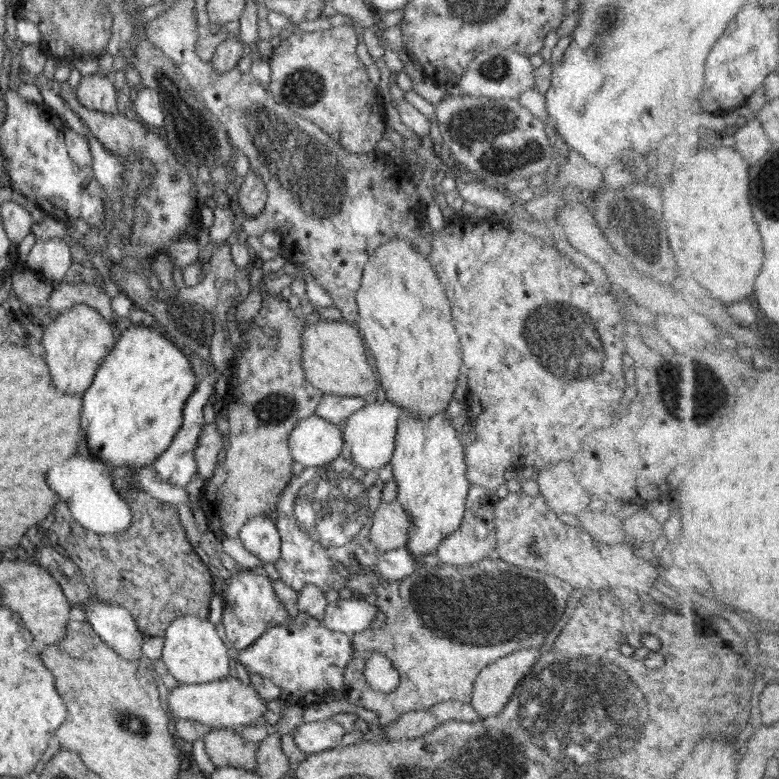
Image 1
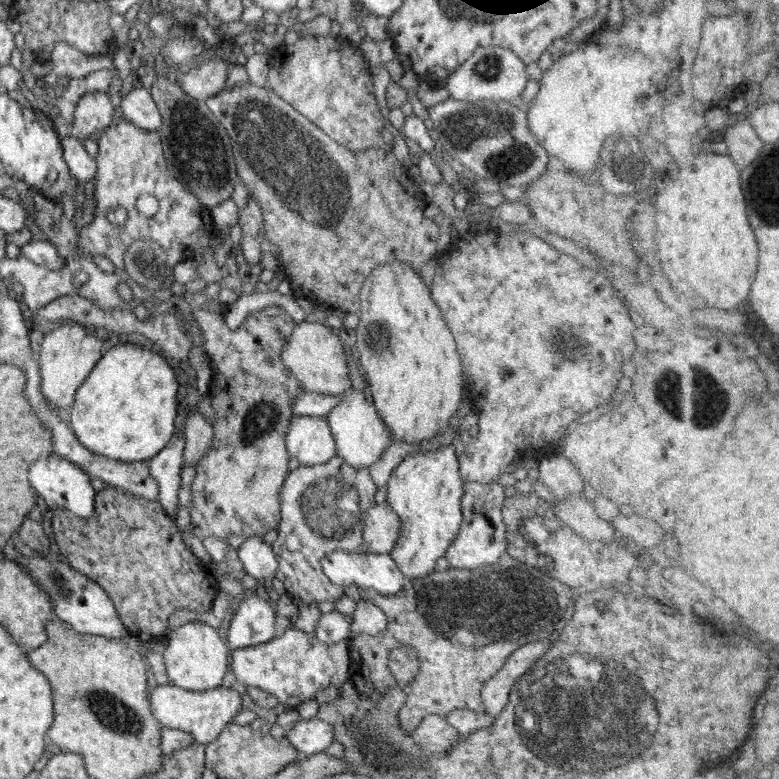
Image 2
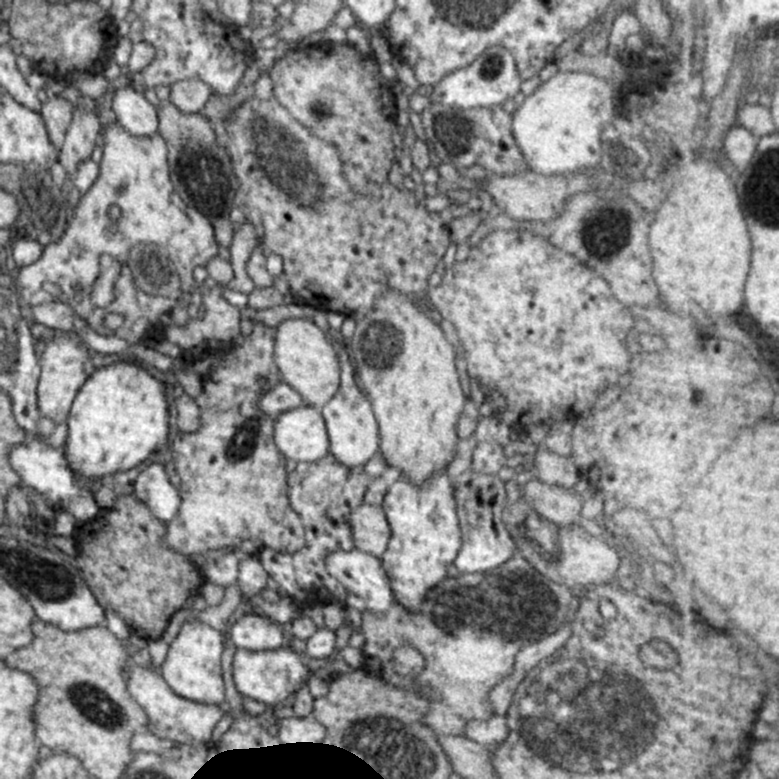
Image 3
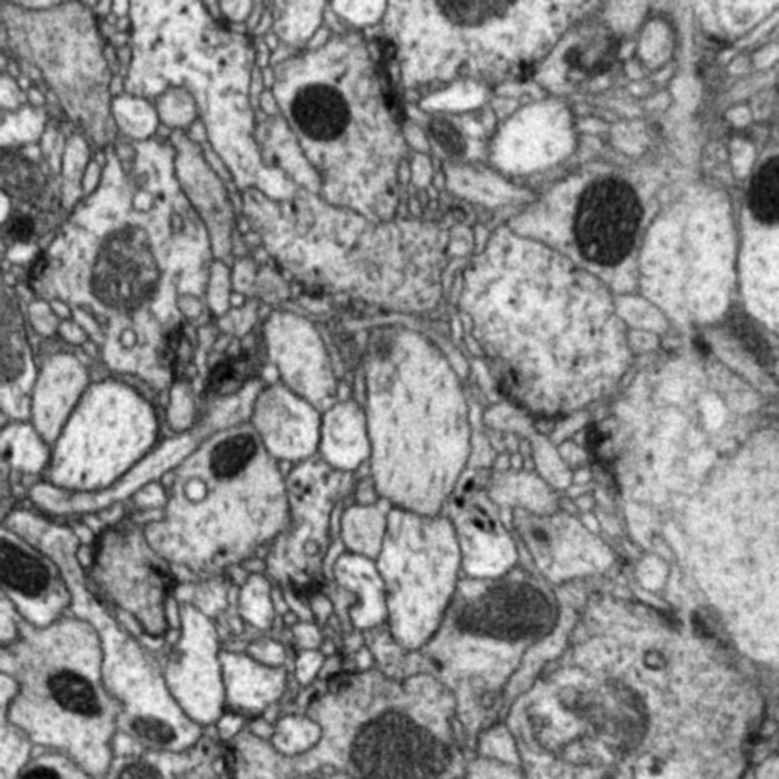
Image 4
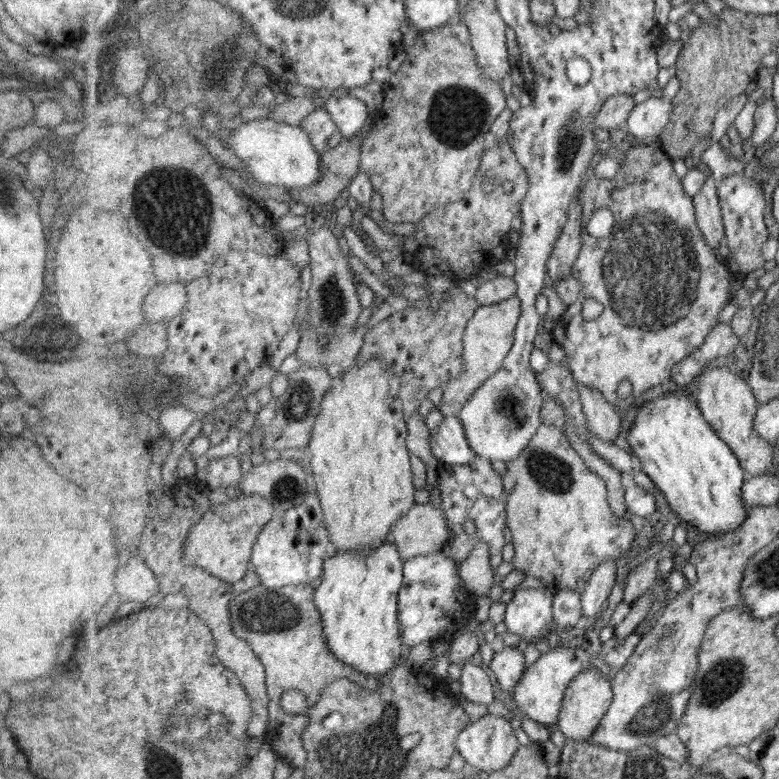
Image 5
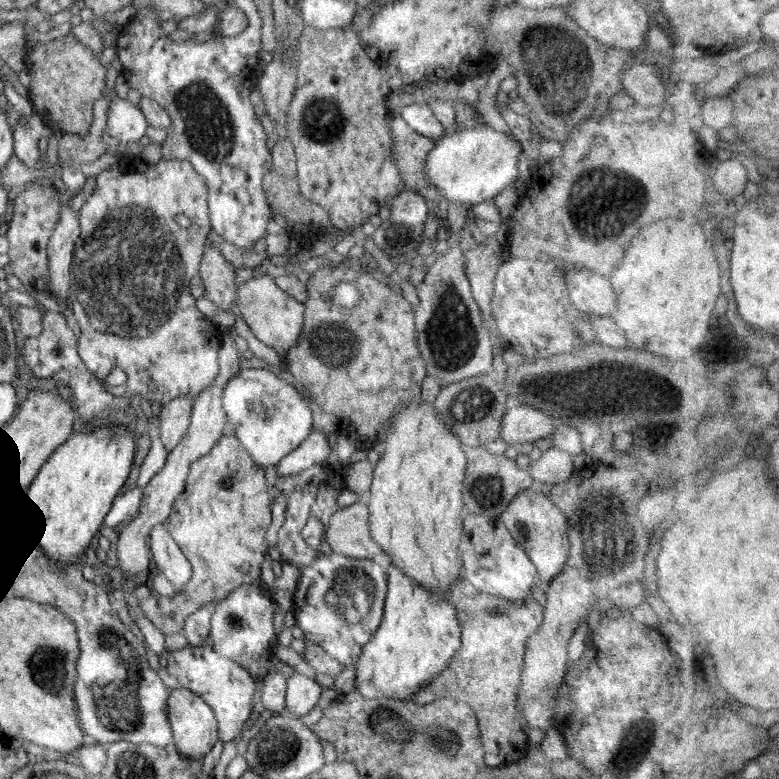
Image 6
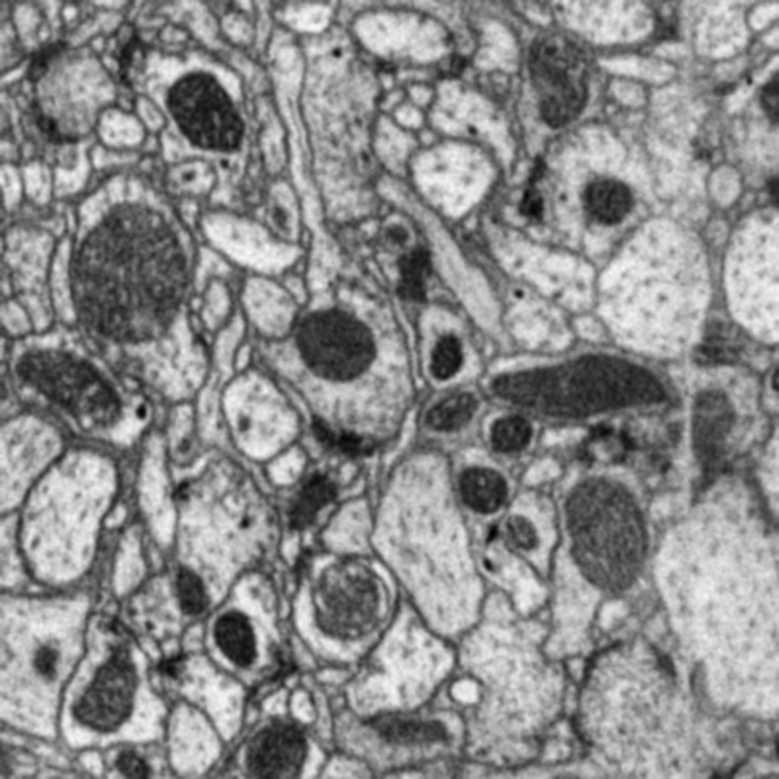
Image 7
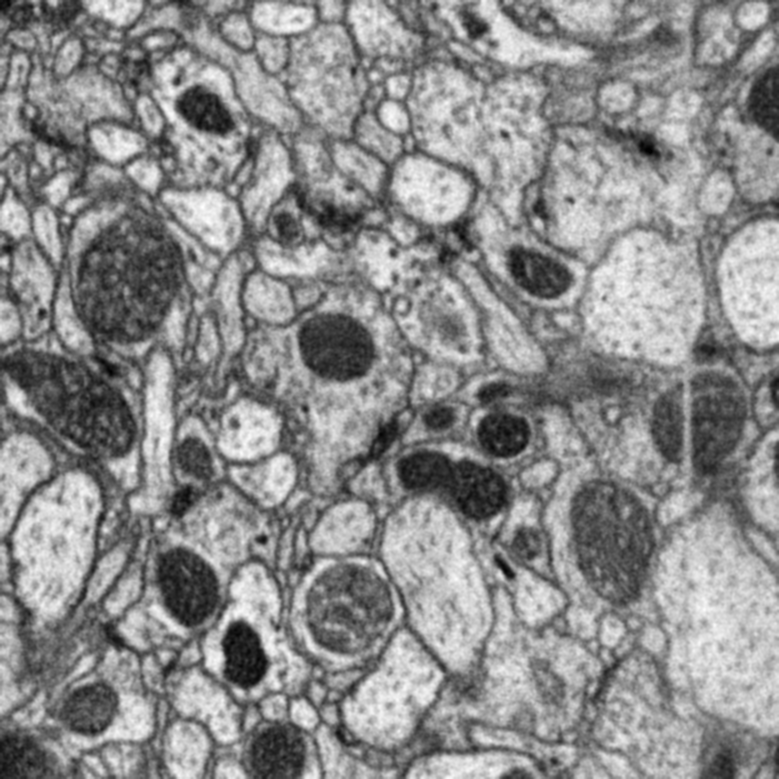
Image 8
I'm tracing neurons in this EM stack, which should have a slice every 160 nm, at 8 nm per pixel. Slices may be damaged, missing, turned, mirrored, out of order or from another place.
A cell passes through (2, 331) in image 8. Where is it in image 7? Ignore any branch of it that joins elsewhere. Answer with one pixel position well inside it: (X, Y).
(15, 320)

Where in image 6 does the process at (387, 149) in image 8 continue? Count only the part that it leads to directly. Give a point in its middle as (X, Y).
(410, 150)

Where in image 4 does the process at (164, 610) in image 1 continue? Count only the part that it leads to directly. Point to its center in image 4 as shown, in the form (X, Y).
(126, 570)

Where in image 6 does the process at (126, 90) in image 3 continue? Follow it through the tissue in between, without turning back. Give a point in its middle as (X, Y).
(125, 121)

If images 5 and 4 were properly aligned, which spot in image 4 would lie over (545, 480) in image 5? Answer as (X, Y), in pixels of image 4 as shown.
(233, 480)

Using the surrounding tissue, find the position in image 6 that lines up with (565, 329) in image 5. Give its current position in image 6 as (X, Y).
(213, 329)

